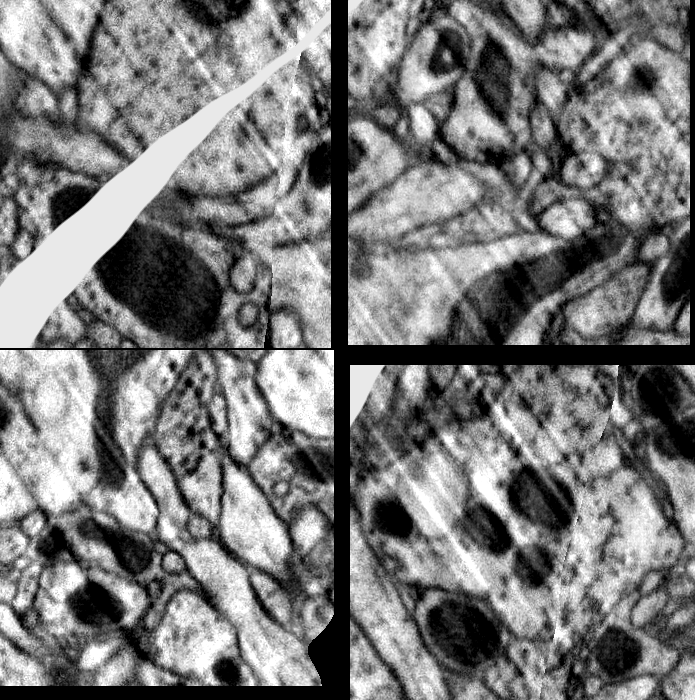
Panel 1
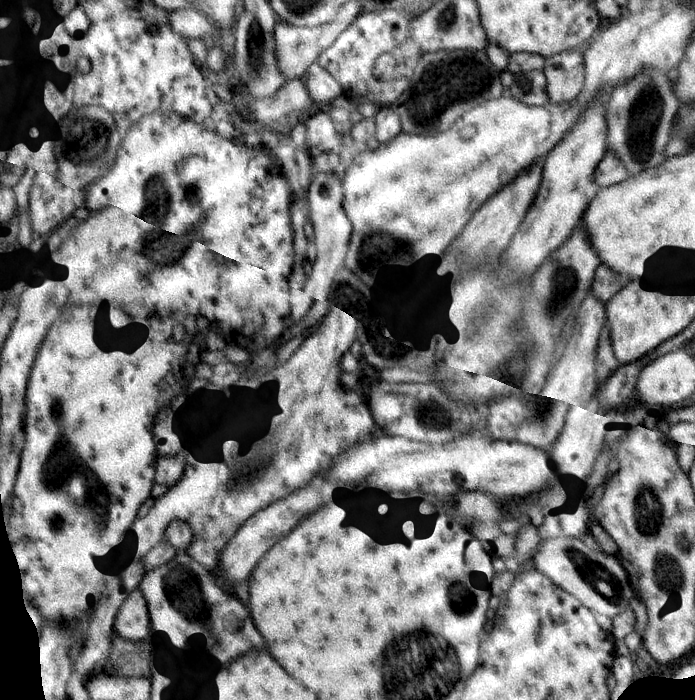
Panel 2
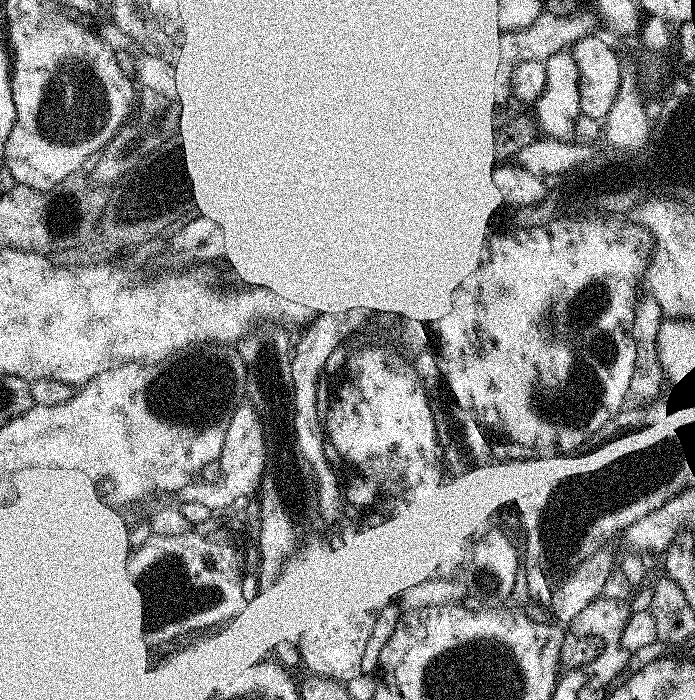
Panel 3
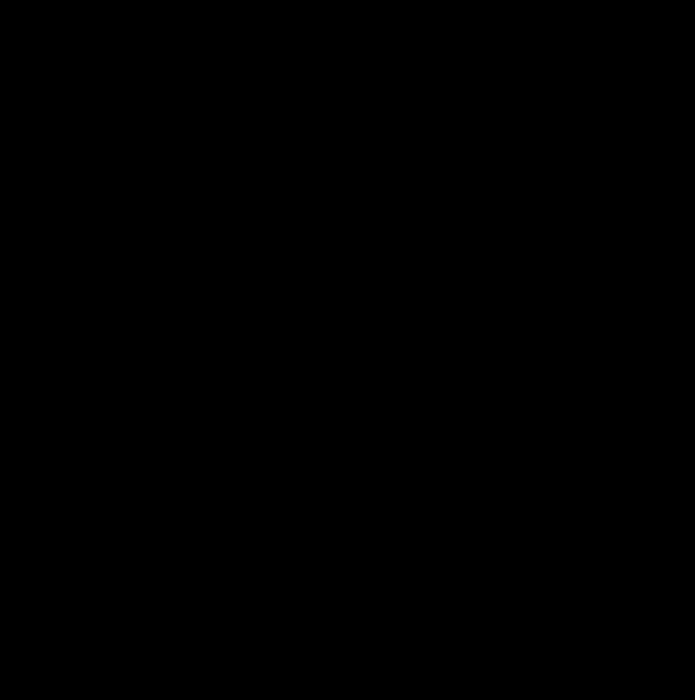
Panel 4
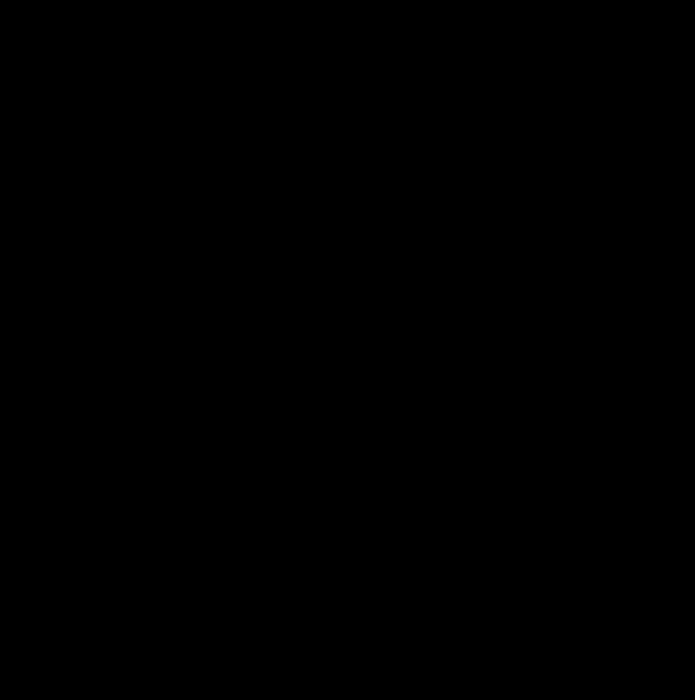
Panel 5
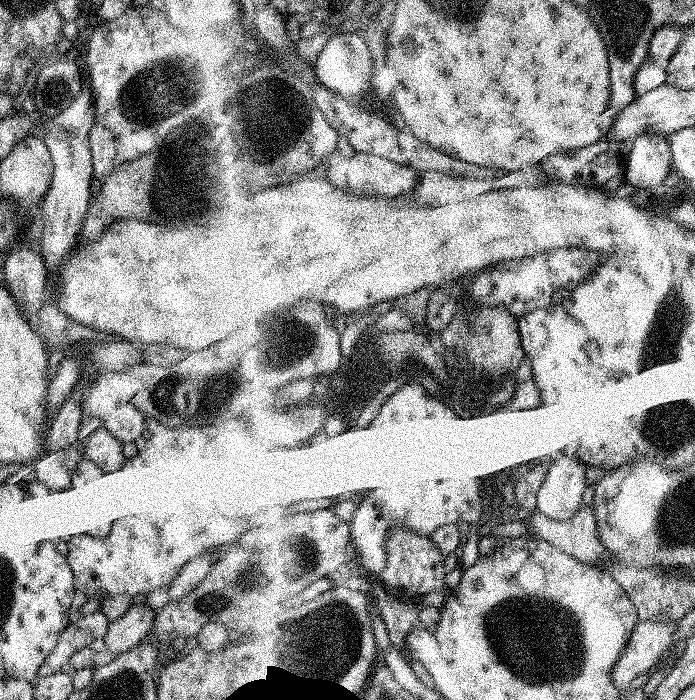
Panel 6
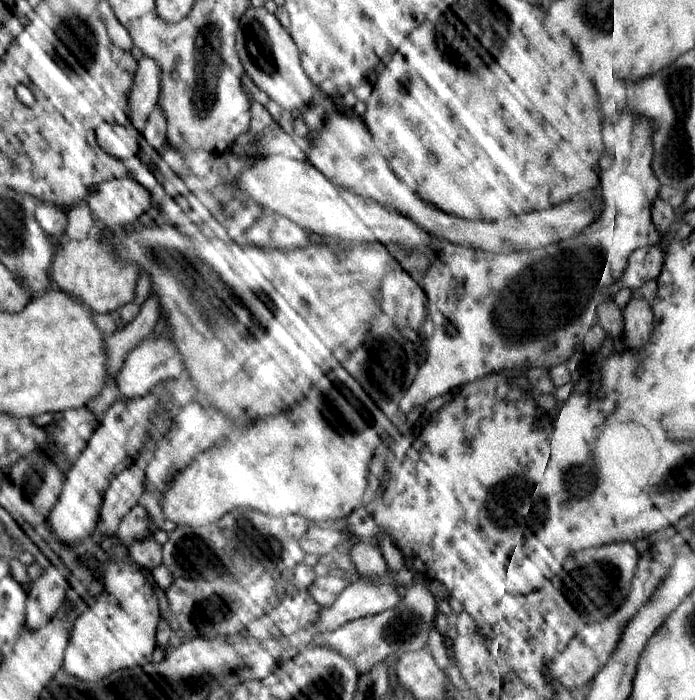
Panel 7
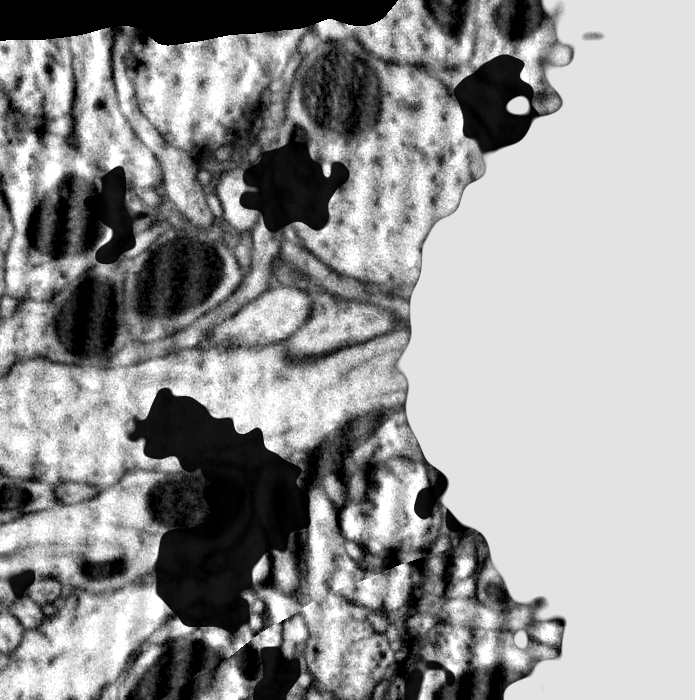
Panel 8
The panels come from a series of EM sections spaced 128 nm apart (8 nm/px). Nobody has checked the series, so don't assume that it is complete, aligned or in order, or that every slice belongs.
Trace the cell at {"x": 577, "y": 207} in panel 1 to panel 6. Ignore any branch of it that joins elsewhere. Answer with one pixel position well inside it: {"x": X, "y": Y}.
{"x": 25, "y": 175}

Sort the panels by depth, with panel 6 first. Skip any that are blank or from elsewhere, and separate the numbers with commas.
6, 8, 3, 2, 7, 1

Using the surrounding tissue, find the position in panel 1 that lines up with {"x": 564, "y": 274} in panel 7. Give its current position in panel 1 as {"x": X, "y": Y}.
{"x": 130, "y": 252}

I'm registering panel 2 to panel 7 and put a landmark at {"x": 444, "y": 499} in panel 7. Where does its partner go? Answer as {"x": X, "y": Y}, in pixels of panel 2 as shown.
{"x": 257, "y": 215}

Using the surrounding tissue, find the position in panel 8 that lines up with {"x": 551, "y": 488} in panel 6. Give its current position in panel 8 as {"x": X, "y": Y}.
{"x": 485, "y": 570}

